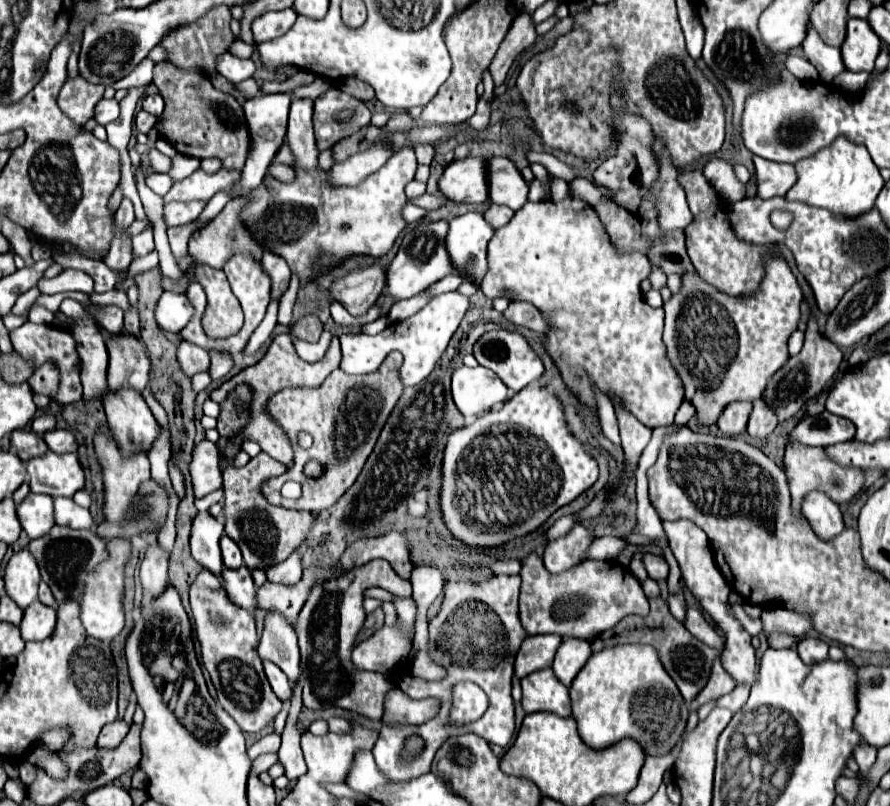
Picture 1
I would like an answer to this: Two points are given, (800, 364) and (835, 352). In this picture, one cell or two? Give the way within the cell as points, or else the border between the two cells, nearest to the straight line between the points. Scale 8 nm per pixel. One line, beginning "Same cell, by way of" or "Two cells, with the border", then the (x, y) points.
Same cell, by way of (818, 357)

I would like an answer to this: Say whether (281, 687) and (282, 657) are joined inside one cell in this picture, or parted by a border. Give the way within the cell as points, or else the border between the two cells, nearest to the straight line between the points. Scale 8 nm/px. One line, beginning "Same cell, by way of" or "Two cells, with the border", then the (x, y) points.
Two cells, with the border (262, 660), (268, 659), (270, 662), (275, 663), (285, 673), (293, 690)

